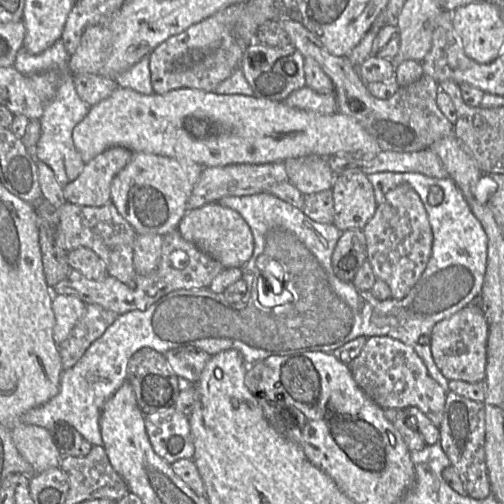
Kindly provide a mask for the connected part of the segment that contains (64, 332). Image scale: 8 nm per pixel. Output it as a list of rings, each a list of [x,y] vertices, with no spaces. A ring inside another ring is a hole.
[[[56,295],[53,297],[52,310],[55,316],[53,338],[59,346],[85,315],[86,304],[76,296]]]

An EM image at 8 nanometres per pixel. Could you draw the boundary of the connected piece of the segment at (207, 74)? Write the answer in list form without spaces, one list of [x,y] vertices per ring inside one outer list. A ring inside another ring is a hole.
[[[248,1],[230,5],[214,15],[191,25],[180,34],[163,41],[149,54],[151,84],[156,94],[165,94],[178,88],[213,91],[230,77],[245,54],[236,40],[233,29]]]

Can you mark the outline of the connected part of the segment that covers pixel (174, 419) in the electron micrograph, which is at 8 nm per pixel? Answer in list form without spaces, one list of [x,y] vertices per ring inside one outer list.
[[[174,406],[144,416],[151,446],[167,464],[180,459],[192,459],[194,445],[188,416]]]

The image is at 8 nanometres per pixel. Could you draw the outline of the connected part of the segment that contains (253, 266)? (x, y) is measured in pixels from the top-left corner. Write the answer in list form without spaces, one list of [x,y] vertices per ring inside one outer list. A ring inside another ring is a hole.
[[[379,172],[366,175],[368,180],[373,186],[375,201],[377,205],[382,204],[385,201],[386,195],[397,186],[401,184],[409,184],[415,192],[420,197],[423,206],[426,210],[428,220],[432,229],[433,234],[433,243],[432,243],[432,251],[427,266],[421,275],[420,279],[417,283],[412,287],[409,293],[402,299],[393,299],[389,298],[386,300],[377,300],[371,293],[371,291],[361,291],[357,289],[352,282],[344,282],[337,278],[335,275],[333,268],[332,268],[332,253],[334,248],[337,244],[341,236],[341,231],[334,225],[334,224],[322,224],[315,222],[307,215],[304,214],[302,209],[299,209],[290,203],[281,200],[277,196],[269,193],[269,192],[262,192],[258,194],[252,195],[245,195],[245,196],[226,196],[221,198],[218,203],[222,206],[231,208],[237,211],[247,222],[249,225],[253,239],[254,239],[254,250],[251,258],[241,267],[242,269],[242,279],[246,282],[247,285],[247,292],[243,299],[237,303],[229,302],[222,293],[214,293],[209,288],[201,288],[201,289],[182,289],[173,291],[162,298],[160,298],[157,302],[152,304],[147,309],[140,311],[135,310],[131,312],[127,312],[125,314],[120,315],[104,332],[104,334],[94,341],[90,347],[86,350],[84,355],[79,359],[79,361],[70,369],[63,371],[61,378],[60,378],[60,389],[57,395],[51,398],[46,403],[32,408],[26,411],[22,417],[22,422],[26,424],[41,426],[46,428],[47,430],[57,421],[65,421],[73,426],[84,439],[86,439],[89,443],[94,446],[103,446],[103,440],[101,437],[100,427],[99,427],[99,418],[102,411],[102,408],[106,401],[110,399],[114,393],[121,387],[121,385],[127,379],[127,370],[128,370],[128,363],[130,358],[134,353],[142,348],[150,348],[157,351],[160,354],[165,354],[167,351],[174,349],[174,348],[196,348],[202,350],[208,354],[215,355],[219,352],[235,349],[240,352],[243,357],[244,362],[249,365],[253,365],[261,360],[264,360],[270,356],[285,356],[285,355],[297,355],[300,353],[306,352],[325,352],[325,353],[333,353],[337,348],[343,346],[347,342],[360,337],[364,336],[366,338],[371,336],[387,336],[396,340],[401,341],[402,343],[412,347],[417,355],[421,358],[423,363],[425,364],[429,375],[445,390],[448,391],[448,384],[449,381],[442,375],[438,367],[436,366],[430,345],[422,345],[418,343],[418,340],[421,336],[426,335],[430,336],[433,327],[441,320],[449,318],[465,306],[474,303],[475,301],[478,302],[478,297],[480,295],[484,275],[486,271],[487,265],[487,235],[479,222],[479,220],[474,216],[470,207],[468,206],[467,202],[465,201],[462,193],[455,185],[455,183],[450,178],[445,179],[437,179],[433,177],[428,177],[420,173],[397,173],[397,172]],[[432,186],[437,186],[443,190],[443,201],[437,205],[433,206],[430,205],[428,202],[428,194],[430,188]]]

